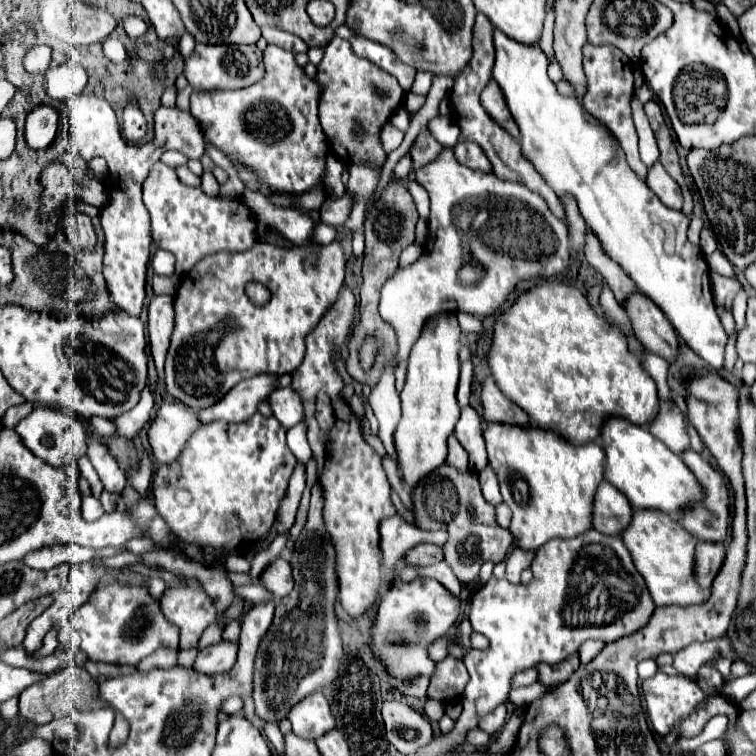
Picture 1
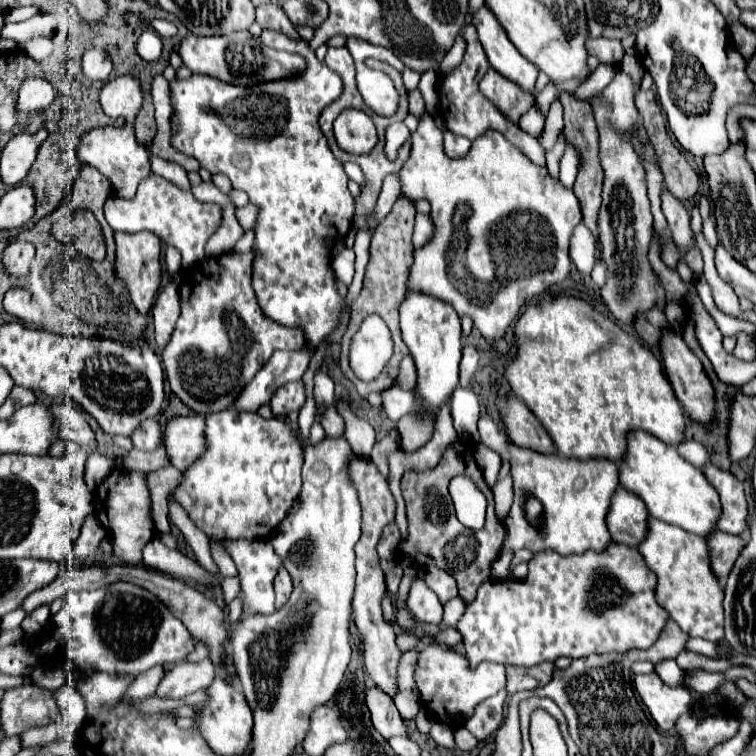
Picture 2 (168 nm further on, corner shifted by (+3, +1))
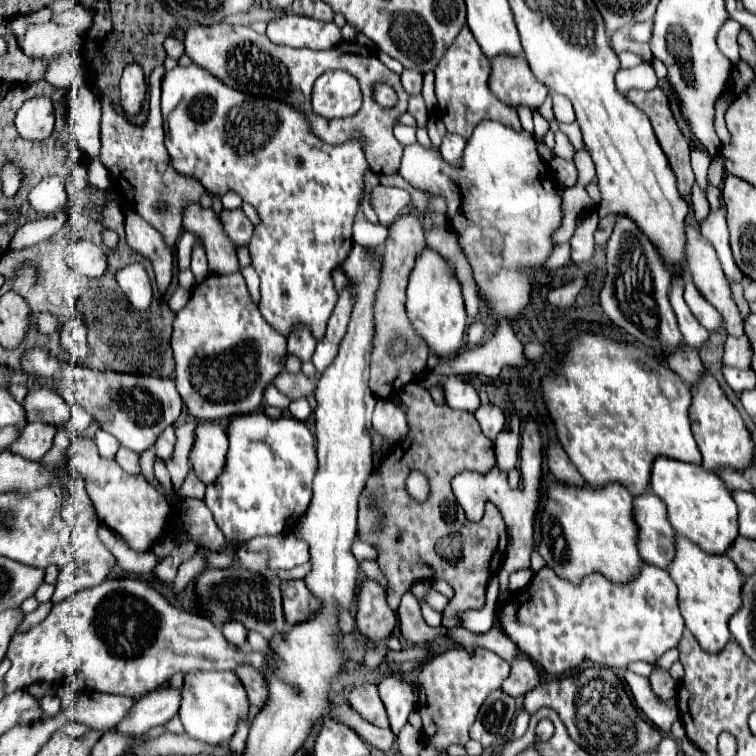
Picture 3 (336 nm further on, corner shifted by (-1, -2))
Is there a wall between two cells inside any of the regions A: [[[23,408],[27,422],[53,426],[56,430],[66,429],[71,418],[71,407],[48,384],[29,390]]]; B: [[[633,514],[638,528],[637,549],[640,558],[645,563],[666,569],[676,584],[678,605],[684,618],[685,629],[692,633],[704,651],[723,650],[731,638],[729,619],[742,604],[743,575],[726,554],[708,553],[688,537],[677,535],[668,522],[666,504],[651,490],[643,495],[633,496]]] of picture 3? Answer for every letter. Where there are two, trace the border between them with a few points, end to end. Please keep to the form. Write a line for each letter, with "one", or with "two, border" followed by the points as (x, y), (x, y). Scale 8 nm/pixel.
A: one
B: two, border (676, 533), (674, 535), (674, 552), (666, 568)

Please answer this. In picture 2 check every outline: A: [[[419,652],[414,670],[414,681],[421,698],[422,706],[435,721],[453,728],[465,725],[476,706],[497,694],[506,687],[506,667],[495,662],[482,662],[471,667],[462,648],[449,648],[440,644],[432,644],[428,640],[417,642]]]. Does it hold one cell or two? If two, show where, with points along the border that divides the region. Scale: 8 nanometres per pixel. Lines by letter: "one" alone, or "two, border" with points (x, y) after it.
A: one

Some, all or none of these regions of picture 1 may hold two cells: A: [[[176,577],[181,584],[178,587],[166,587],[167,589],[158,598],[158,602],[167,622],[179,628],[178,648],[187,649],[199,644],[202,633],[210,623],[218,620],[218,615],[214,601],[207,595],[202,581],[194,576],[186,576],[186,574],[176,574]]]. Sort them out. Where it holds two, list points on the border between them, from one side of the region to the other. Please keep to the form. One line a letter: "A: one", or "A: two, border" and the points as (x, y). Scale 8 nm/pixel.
A: one

